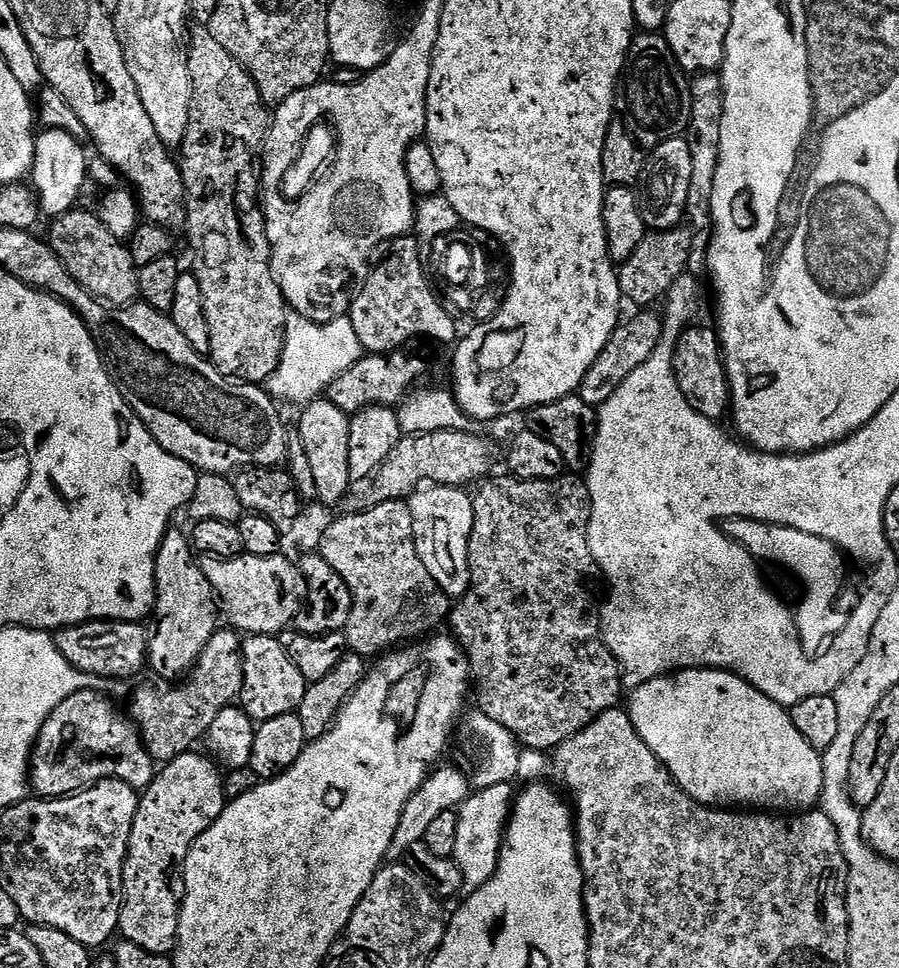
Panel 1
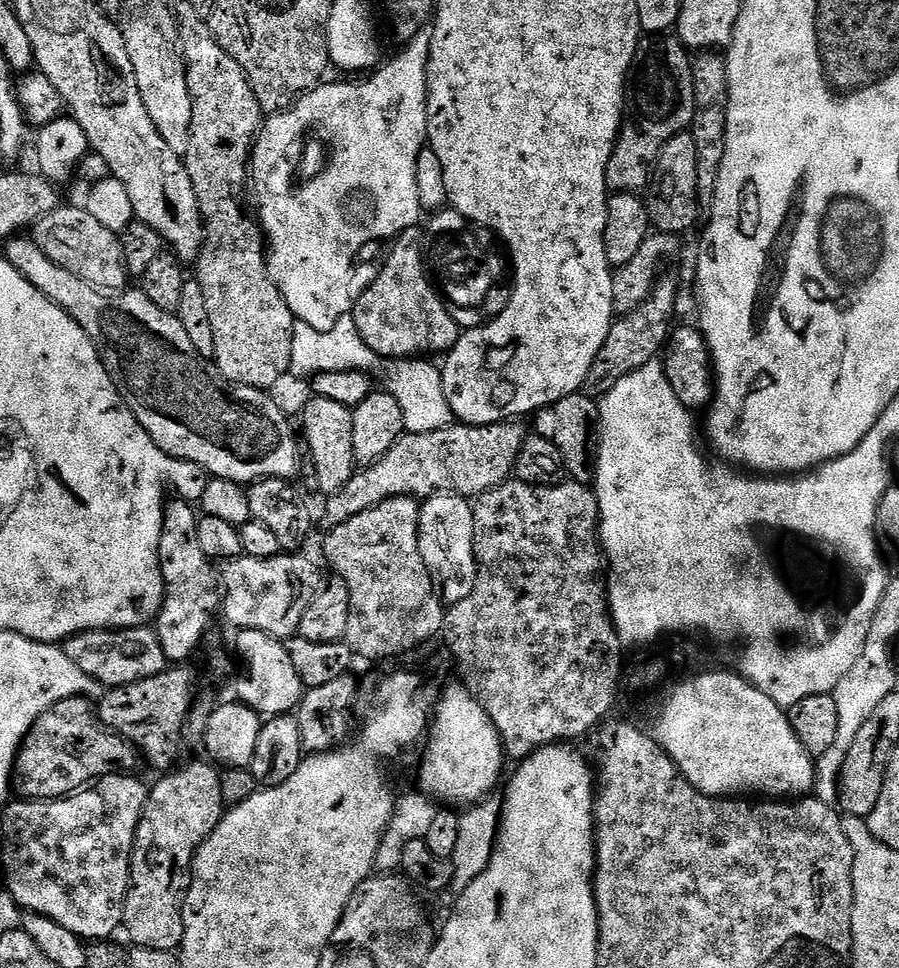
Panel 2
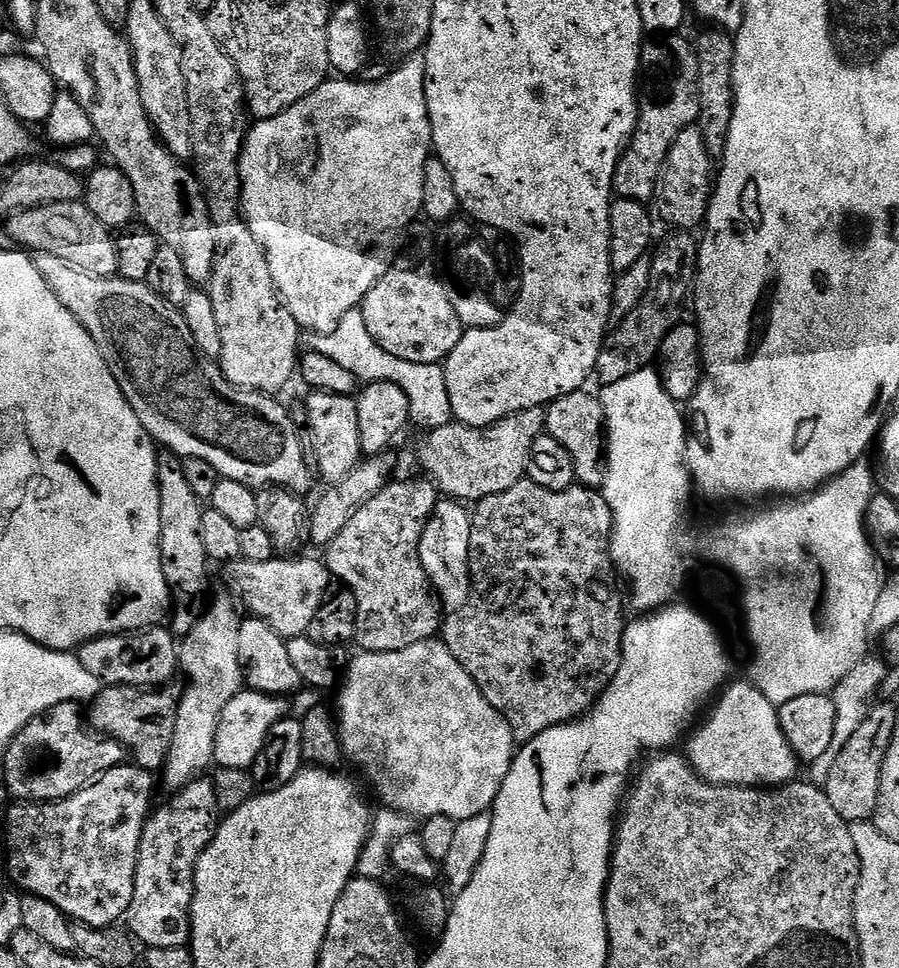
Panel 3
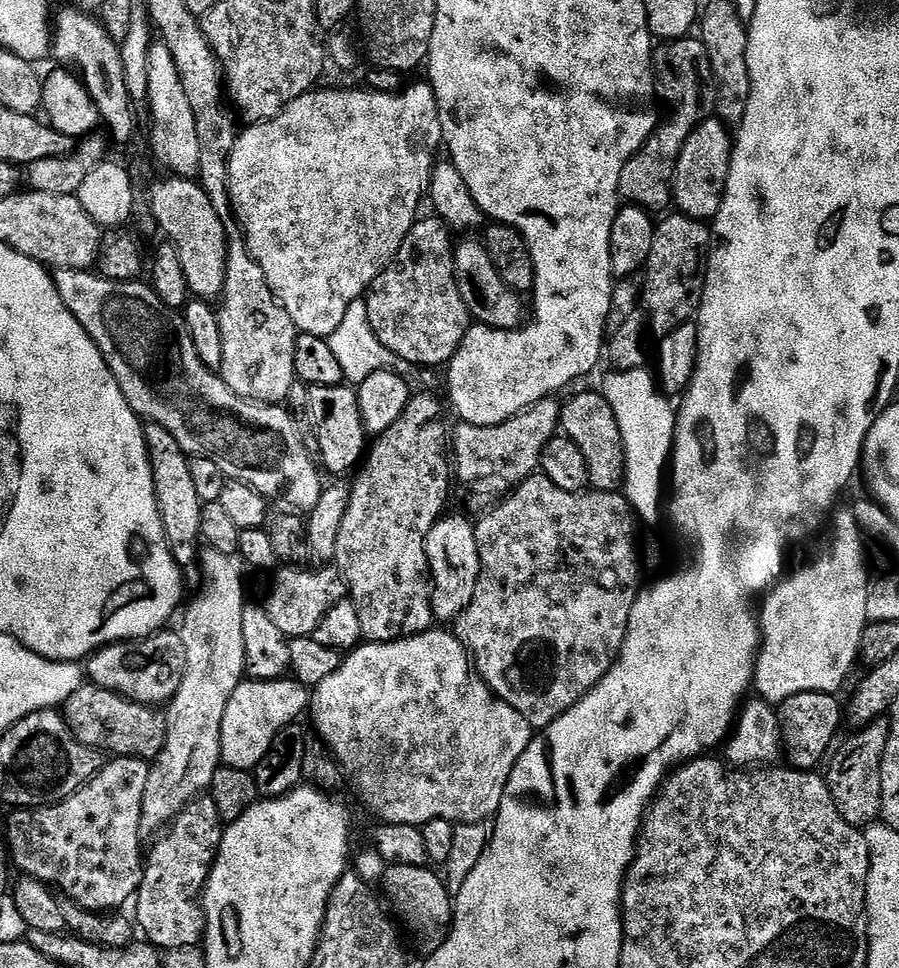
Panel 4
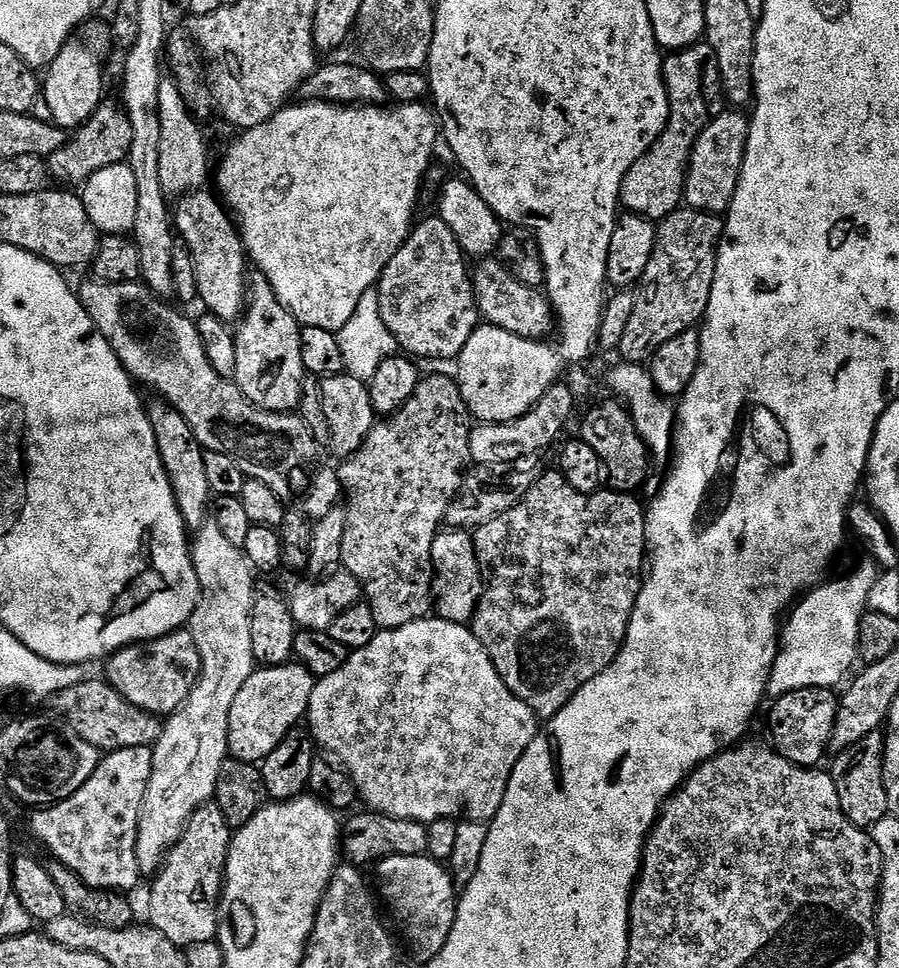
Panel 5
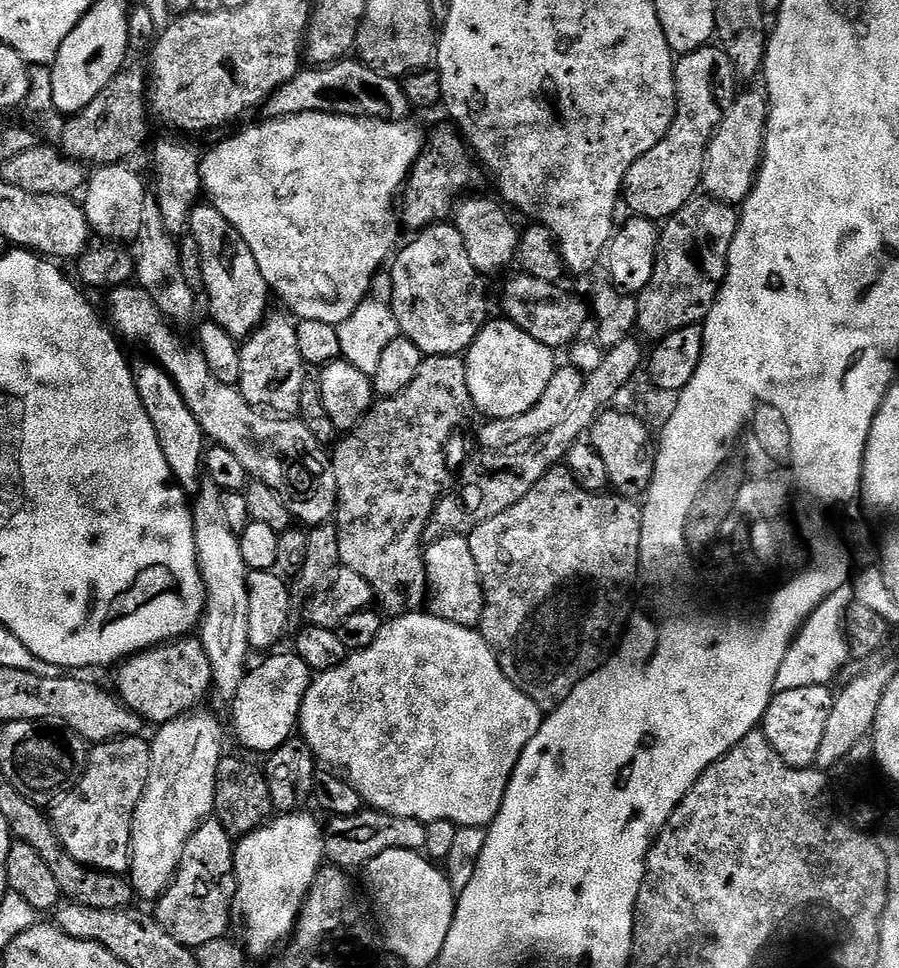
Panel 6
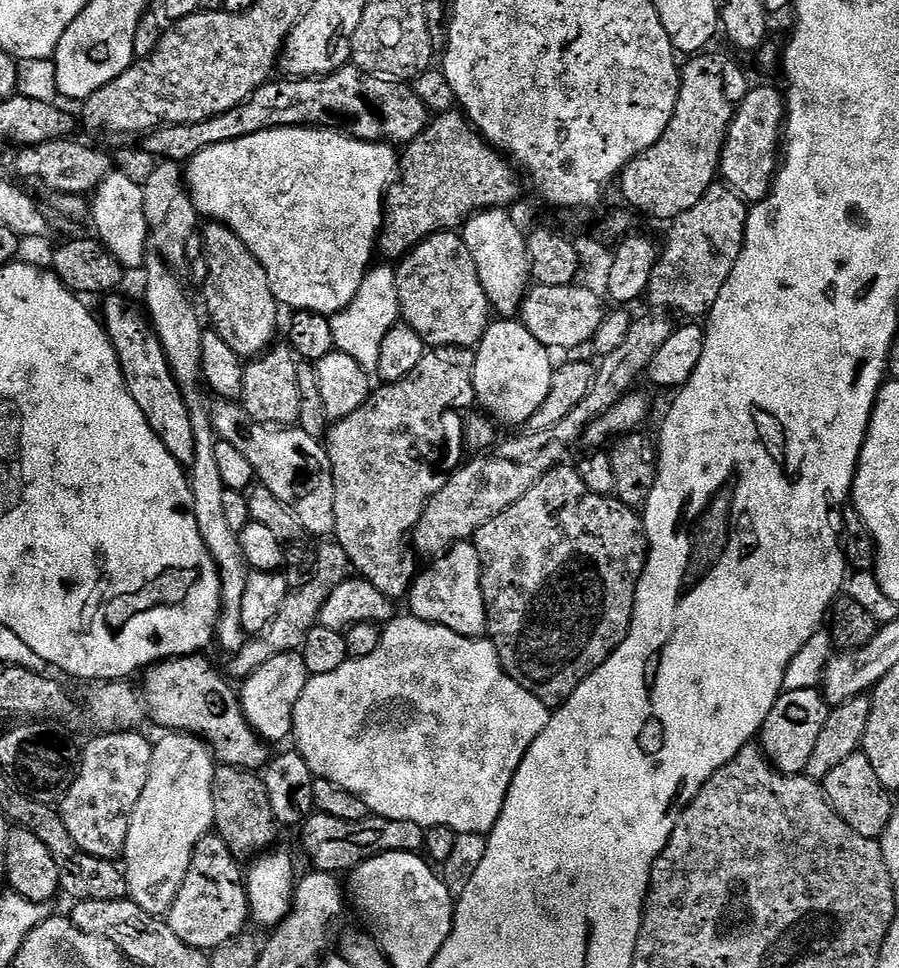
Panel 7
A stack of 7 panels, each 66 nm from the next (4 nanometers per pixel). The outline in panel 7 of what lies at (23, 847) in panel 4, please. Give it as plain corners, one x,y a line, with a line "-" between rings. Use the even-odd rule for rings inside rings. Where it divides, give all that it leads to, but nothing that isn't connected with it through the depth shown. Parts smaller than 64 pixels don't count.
108,730
105,736
96,736
88,745
83,745
76,781
63,793
58,811
70,837
86,854
99,859
115,861
123,857
126,846
126,830
130,830
130,818
134,806
138,806
138,798
142,798
142,790
146,786
146,778
150,770
153,741
147,740
136,730

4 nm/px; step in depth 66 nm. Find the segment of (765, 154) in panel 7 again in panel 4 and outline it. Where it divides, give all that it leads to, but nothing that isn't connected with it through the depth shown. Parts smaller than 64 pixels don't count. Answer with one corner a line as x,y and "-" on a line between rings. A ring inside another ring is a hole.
701,119
690,138
686,138
686,146
682,146
682,154
678,154
678,162
672,175
672,204
675,211
679,215
705,222
715,218
722,206
734,143
733,133
724,129
727,128
725,121
711,119

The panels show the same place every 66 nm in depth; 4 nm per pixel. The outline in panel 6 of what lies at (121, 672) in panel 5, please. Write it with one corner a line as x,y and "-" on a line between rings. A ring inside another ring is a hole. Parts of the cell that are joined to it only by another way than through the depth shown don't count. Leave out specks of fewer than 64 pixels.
181,638
137,652
123,661
115,672
115,691
120,699
152,726
169,724
171,720
189,715
197,706
203,705
200,703
204,695
214,688
210,658
198,638

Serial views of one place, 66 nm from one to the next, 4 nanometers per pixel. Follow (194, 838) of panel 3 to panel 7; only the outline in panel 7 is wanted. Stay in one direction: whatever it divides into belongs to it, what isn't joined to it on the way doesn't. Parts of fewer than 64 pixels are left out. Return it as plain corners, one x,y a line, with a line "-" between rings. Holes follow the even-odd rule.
209,834
200,837
186,882
182,882
182,890
178,890
178,898
174,898
174,906
166,914
174,934
178,934
186,946
211,950
222,946
222,942
230,942
230,938
247,929
244,927
250,924
248,889
240,864
241,861
233,856
230,846
226,846
220,836

